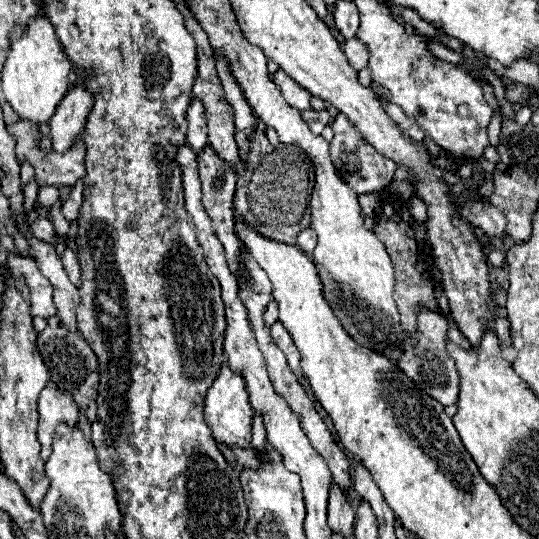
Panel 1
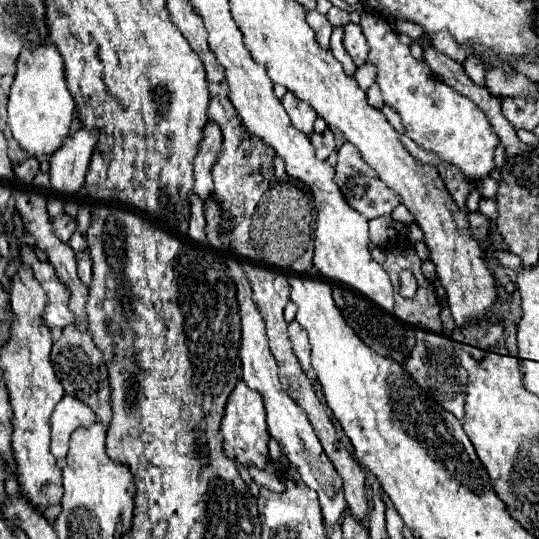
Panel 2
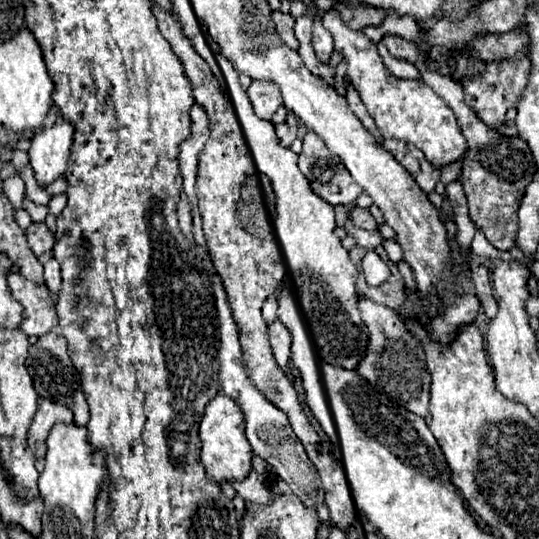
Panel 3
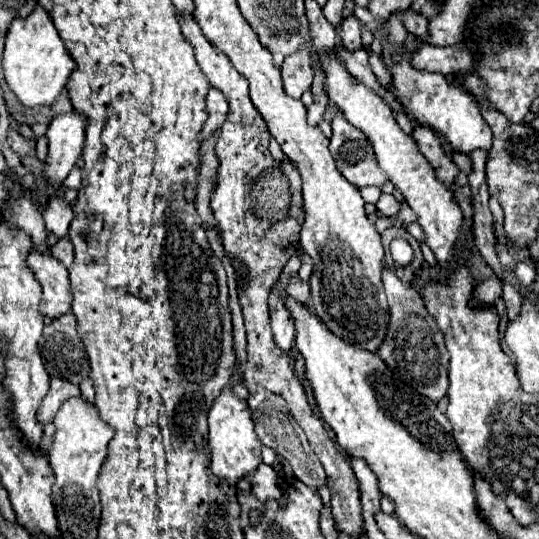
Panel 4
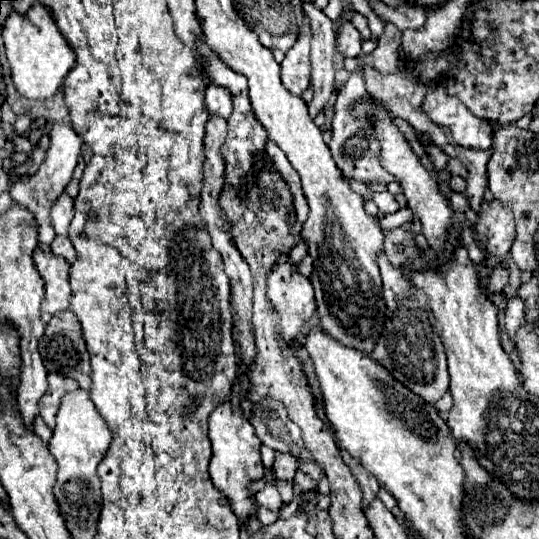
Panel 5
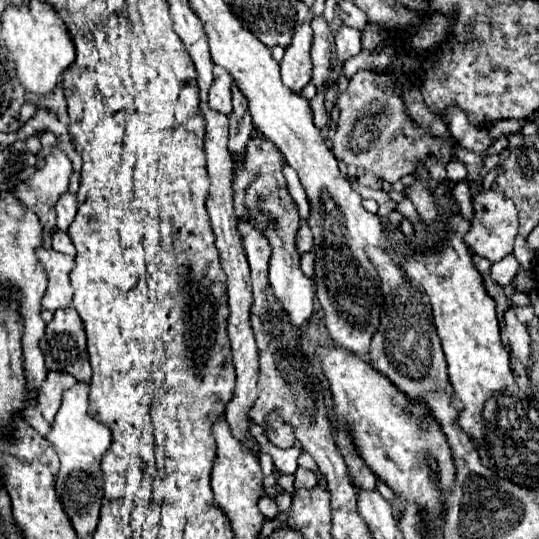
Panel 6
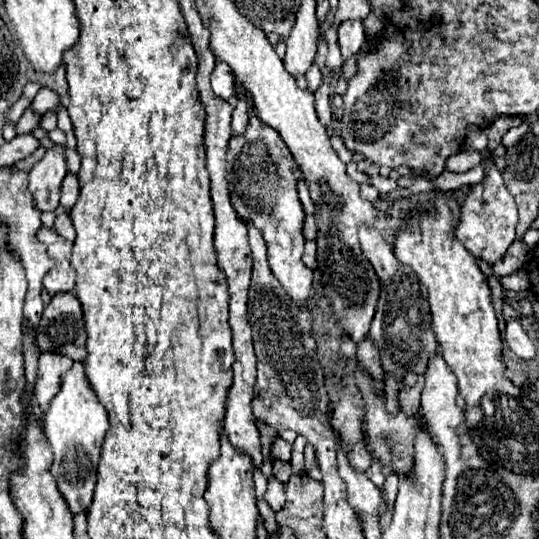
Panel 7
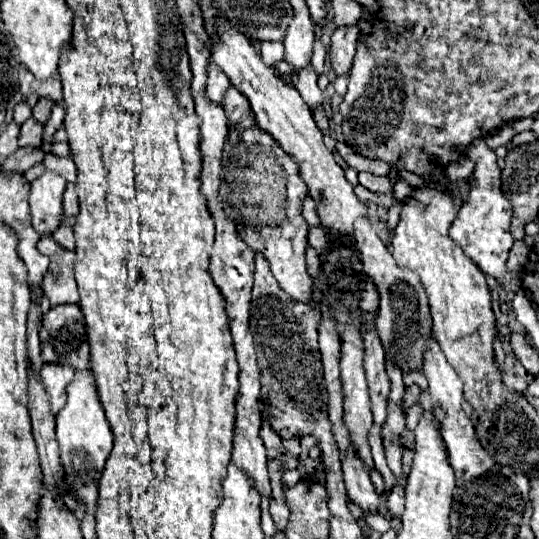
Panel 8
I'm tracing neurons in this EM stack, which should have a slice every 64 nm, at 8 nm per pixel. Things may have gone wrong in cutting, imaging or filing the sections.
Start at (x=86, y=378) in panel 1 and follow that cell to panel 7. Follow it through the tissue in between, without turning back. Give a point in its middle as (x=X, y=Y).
(x=62, y=330)

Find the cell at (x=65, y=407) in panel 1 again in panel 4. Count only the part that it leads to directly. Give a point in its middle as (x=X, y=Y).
(x=61, y=390)

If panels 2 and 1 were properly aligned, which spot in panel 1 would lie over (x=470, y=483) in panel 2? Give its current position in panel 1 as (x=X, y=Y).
(x=456, y=471)

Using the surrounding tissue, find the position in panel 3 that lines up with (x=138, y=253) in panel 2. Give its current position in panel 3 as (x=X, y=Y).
(x=109, y=266)

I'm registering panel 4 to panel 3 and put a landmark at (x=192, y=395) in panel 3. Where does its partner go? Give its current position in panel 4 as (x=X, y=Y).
(x=200, y=381)

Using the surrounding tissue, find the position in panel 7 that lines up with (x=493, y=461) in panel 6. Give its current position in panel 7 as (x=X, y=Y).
(x=488, y=456)

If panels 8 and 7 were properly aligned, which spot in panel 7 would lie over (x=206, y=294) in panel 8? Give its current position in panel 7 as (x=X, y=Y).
(x=205, y=283)

